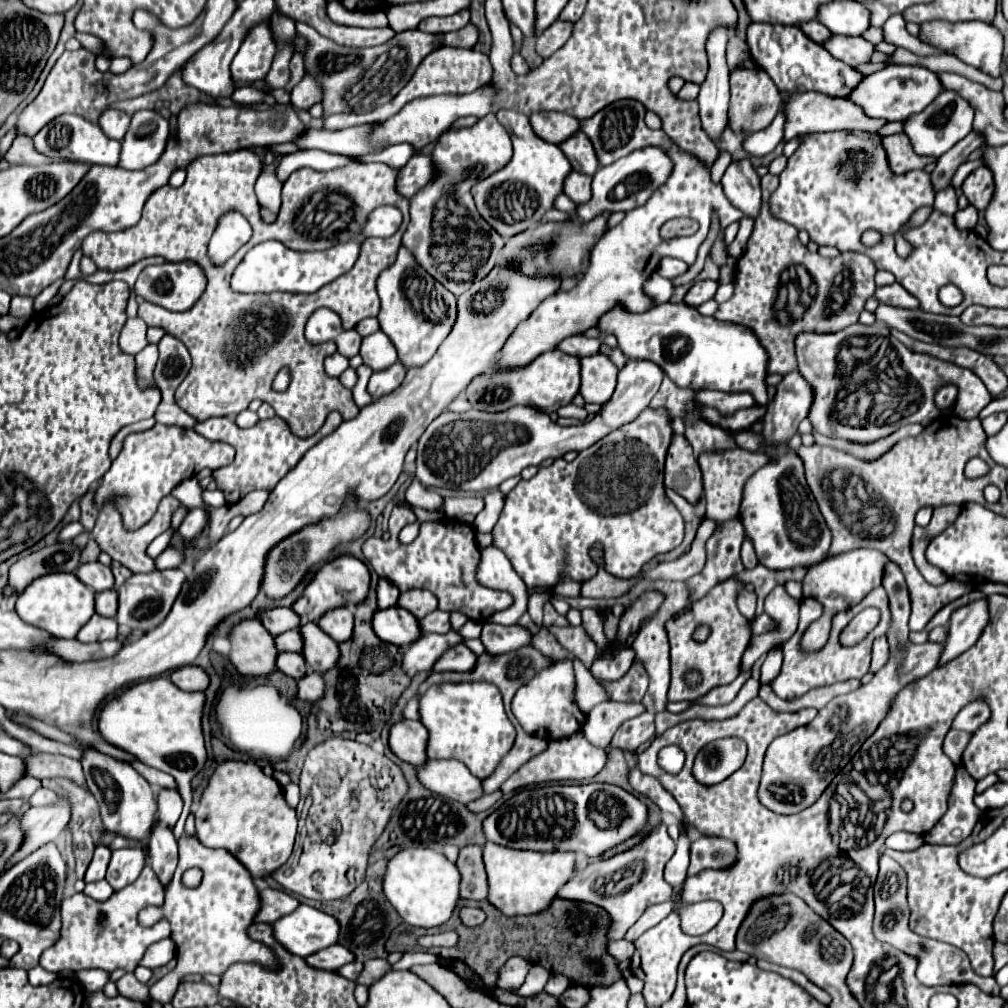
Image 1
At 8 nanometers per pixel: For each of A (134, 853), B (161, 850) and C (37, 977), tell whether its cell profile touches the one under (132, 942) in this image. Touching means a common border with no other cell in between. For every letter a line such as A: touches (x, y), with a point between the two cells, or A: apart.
A: touches (133, 881)
B: touches (156, 875)
C: touches (47, 970)

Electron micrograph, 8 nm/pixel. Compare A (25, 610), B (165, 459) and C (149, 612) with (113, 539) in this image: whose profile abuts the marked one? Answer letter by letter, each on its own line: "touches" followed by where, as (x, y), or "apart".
A: apart
B: touches (121, 515)
C: touches (143, 572)

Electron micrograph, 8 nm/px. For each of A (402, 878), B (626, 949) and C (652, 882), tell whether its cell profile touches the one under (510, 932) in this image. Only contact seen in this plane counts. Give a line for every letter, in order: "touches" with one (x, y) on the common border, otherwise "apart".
A: touches (448, 918)
B: touches (609, 953)
C: touches (591, 905)

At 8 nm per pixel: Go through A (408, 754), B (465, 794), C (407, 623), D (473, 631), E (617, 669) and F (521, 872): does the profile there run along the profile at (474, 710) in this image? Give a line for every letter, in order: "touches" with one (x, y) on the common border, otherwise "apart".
A: touches (426, 736)
B: touches (458, 761)
C: apart
D: apart
E: apart
F: apart

